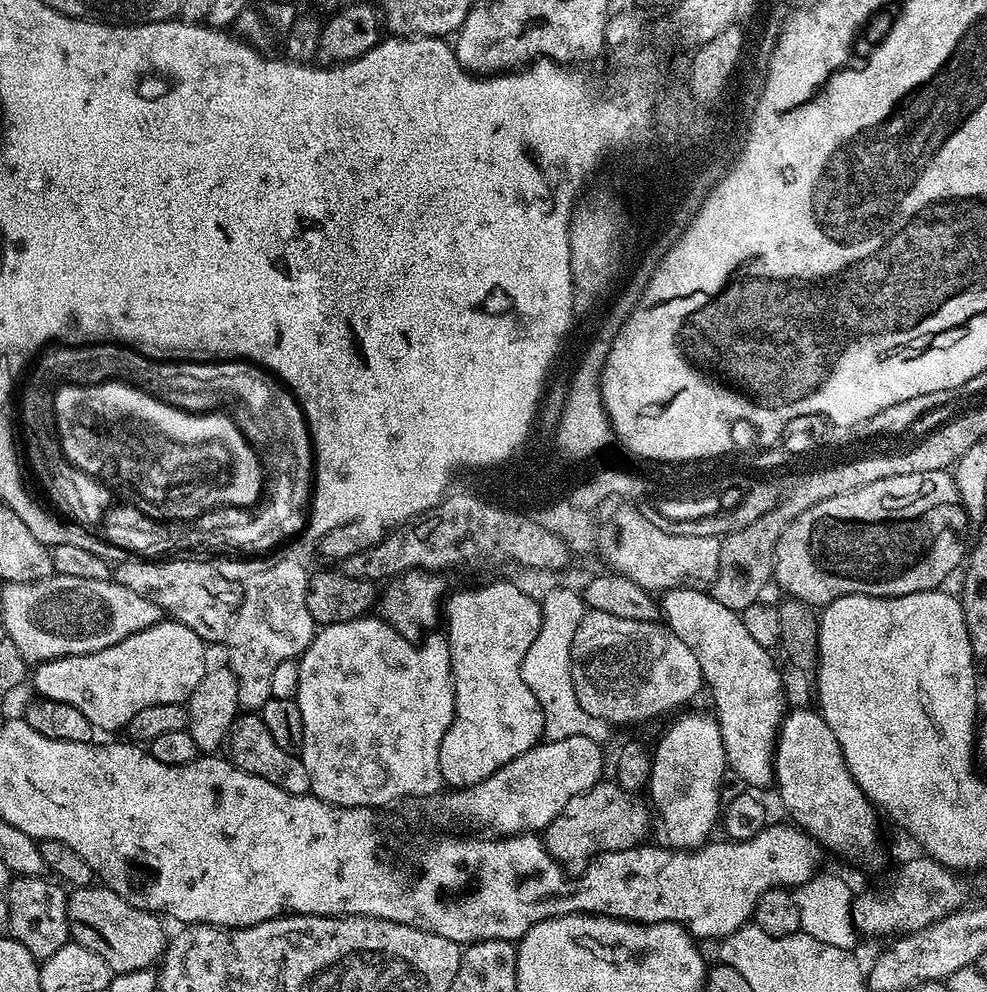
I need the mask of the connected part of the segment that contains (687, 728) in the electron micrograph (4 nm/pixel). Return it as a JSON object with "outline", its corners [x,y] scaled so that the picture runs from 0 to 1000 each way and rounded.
{"outline":[[[701,718],[698,722],[687,723],[674,736],[661,758],[659,795],[669,805],[665,815],[680,854],[686,857],[708,855],[722,842],[721,834],[724,831],[726,834],[732,823],[729,793],[734,790],[737,769],[724,721]]]}

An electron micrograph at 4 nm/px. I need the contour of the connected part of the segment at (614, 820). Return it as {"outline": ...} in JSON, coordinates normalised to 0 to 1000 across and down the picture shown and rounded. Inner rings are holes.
{"outline":[[[623,788],[603,790],[598,796],[580,804],[569,821],[565,821],[565,825],[561,825],[561,829],[550,836],[551,852],[556,861],[571,873],[576,873],[583,867],[599,868],[611,859],[629,859],[651,852],[656,848],[652,846],[657,843],[661,827],[648,804]]]}

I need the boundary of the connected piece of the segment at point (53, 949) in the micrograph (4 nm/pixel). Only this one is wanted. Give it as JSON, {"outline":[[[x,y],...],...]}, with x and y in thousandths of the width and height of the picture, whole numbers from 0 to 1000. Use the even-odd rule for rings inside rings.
{"outline":[[[21,883],[13,886],[8,893],[7,943],[22,950],[22,954],[26,954],[26,958],[30,958],[30,962],[36,965],[37,969],[49,968],[51,962],[59,962],[59,958],[63,958],[63,954],[70,951],[70,900],[64,897],[66,898],[60,890],[45,883]]]}

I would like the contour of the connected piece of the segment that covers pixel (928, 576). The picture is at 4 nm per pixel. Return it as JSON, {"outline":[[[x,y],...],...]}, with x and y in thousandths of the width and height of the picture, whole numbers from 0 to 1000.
{"outline":[[[964,475],[894,482],[894,486],[881,486],[881,490],[837,502],[809,518],[809,522],[796,530],[786,549],[784,585],[801,604],[824,611],[838,611],[854,601],[917,601],[943,597],[951,594],[955,590],[952,588],[978,568],[977,535],[981,531],[981,517],[973,507],[973,495],[969,493]]]}

